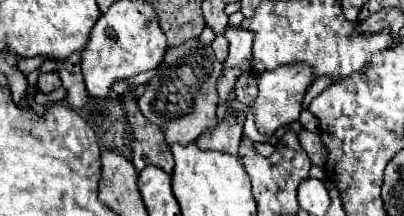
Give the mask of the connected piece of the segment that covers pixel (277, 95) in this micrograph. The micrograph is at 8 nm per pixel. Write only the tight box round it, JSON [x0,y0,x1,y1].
[248,67,312,137]

